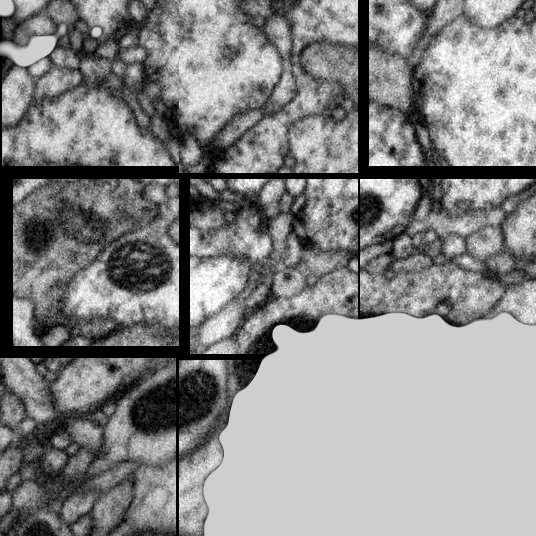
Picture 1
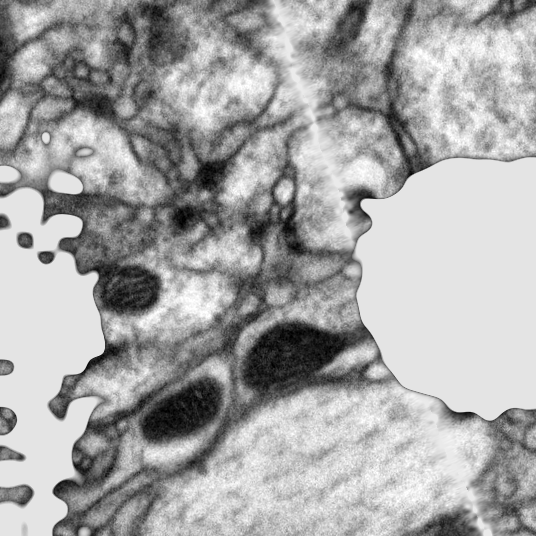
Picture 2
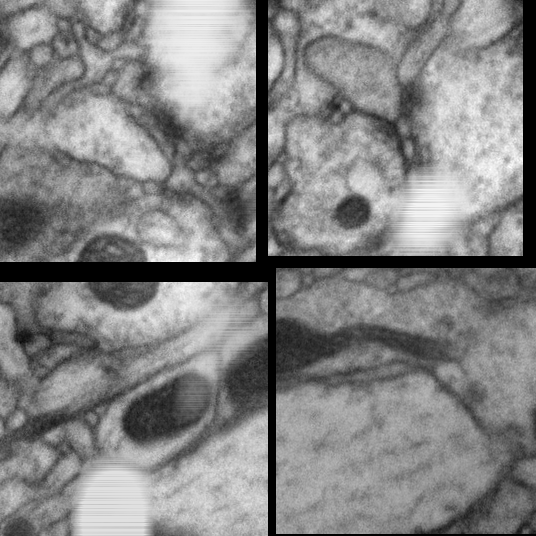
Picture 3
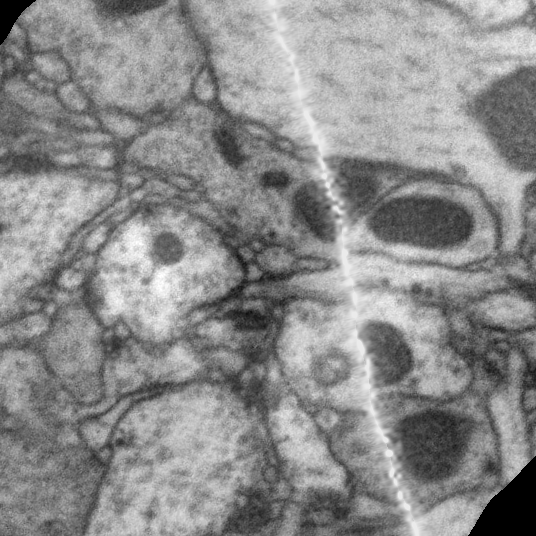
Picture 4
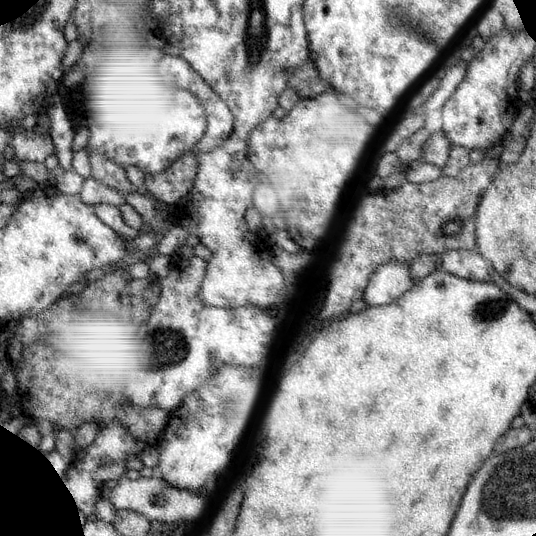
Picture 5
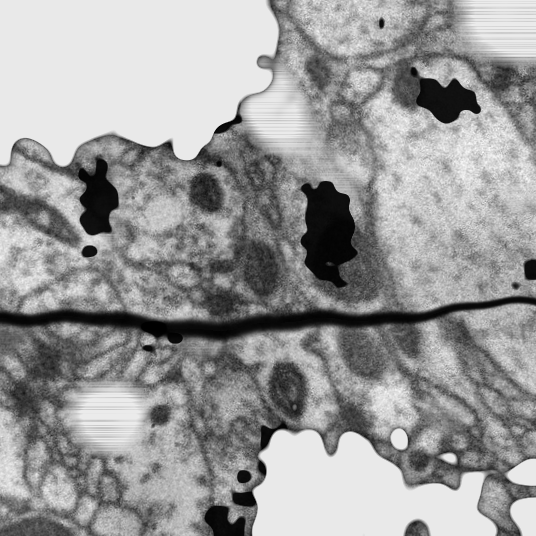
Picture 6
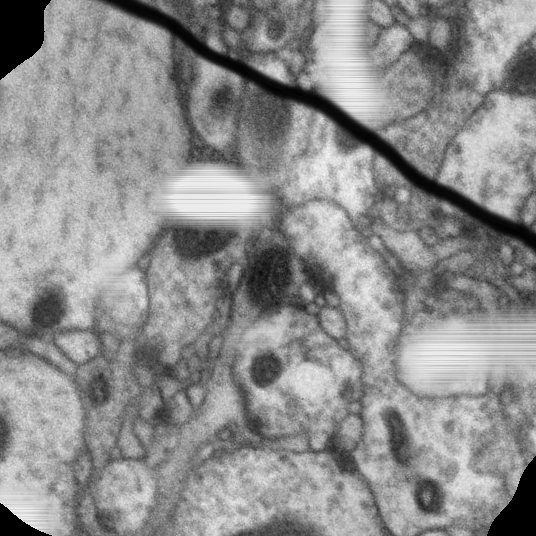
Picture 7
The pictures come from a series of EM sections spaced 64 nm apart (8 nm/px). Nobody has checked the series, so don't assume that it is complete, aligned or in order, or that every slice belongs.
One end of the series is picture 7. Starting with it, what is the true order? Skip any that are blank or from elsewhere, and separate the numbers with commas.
7, 6, 5, 2, 1, 3, 4

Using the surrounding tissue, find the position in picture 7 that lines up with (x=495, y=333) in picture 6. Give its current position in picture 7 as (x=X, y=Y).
(x=151, y=48)

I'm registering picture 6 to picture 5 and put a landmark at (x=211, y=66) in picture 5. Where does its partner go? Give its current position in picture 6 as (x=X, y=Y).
(x=45, y=267)

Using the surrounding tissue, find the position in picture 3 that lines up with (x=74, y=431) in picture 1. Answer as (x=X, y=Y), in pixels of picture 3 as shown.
(x=65, y=429)

